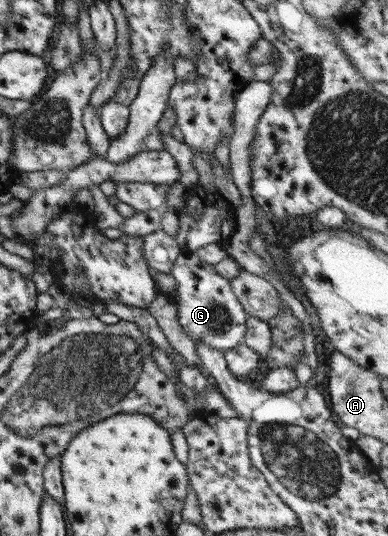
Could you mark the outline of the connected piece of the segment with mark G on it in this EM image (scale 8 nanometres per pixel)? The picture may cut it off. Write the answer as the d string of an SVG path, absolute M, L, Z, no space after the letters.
M180 251L169 274L176 281L176 297L166 295L177 309L177 322L194 342L224 352L242 344L247 313L233 294L229 281L216 274L212 265L198 259L194 252Z

